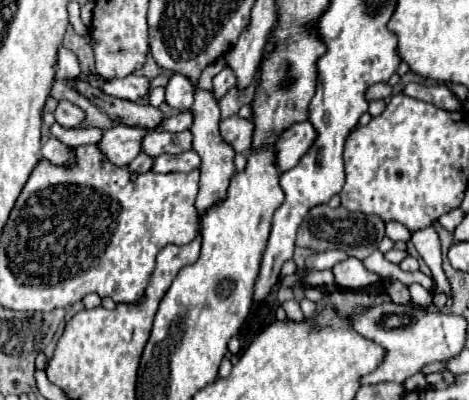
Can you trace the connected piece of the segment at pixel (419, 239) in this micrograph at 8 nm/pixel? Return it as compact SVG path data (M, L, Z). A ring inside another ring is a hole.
M429 226L425 230L417 230L417 232L413 232L411 240L413 240L413 246L419 252L419 256L431 268L431 274L433 274L435 284L437 284L437 292L449 294L451 288L449 288L449 280L441 268L441 248L439 248L439 238L437 238L435 228Z

